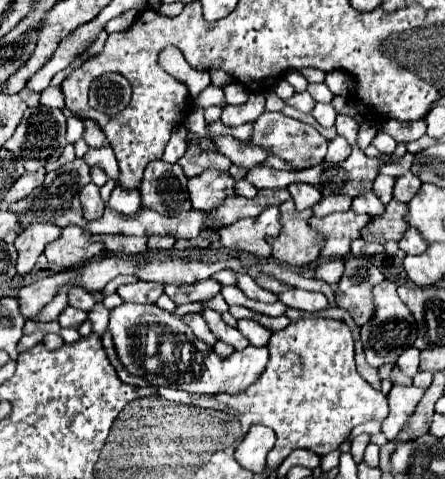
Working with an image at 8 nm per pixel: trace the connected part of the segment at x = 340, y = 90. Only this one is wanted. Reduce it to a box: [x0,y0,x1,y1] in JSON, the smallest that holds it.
[326,72,354,96]

